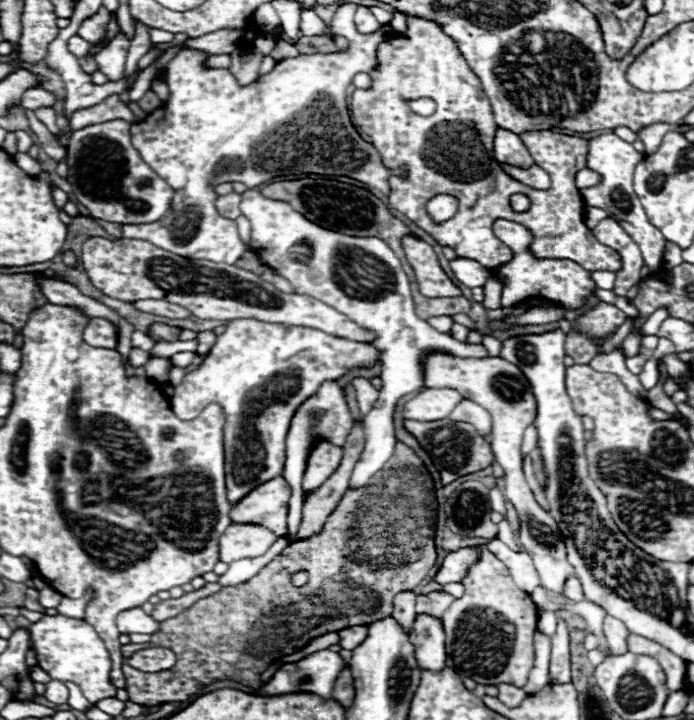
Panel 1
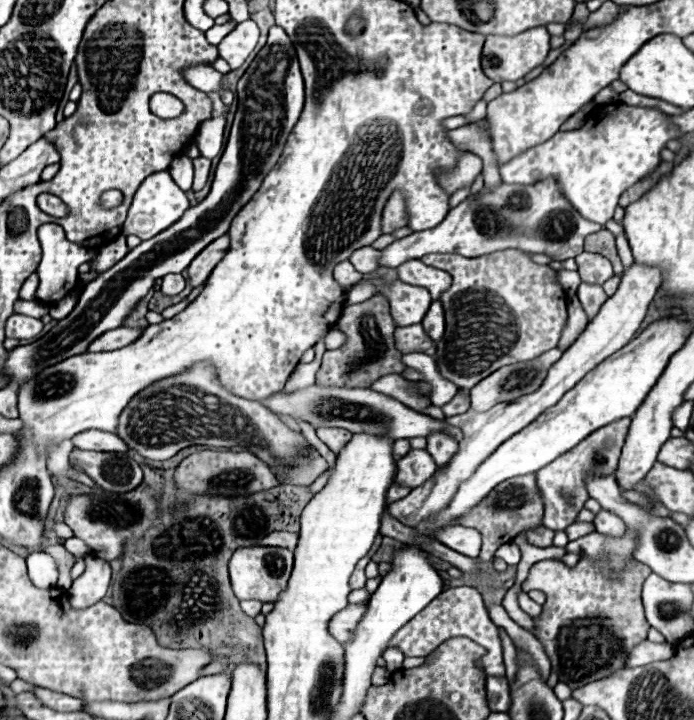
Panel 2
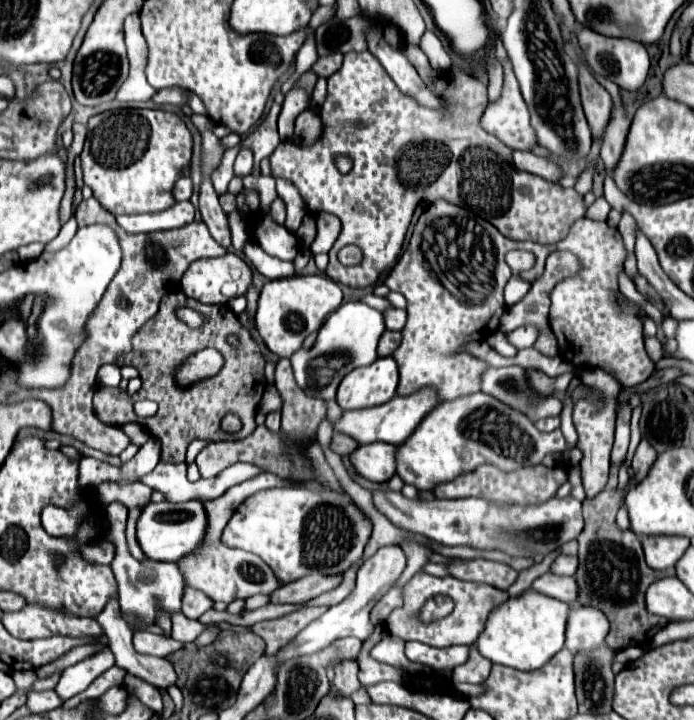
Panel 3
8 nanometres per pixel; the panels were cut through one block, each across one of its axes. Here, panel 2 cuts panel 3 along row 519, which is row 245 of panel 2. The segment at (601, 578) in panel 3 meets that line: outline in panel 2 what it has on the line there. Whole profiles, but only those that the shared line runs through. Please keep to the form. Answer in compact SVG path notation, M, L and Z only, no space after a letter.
M600 230L596 234L590 234L586 240L584 240L584 250L586 252L598 252L602 256L606 256L612 266L614 266L614 274L616 276L622 276L622 262L616 254L616 244L614 244L614 234L608 232L608 230Z

